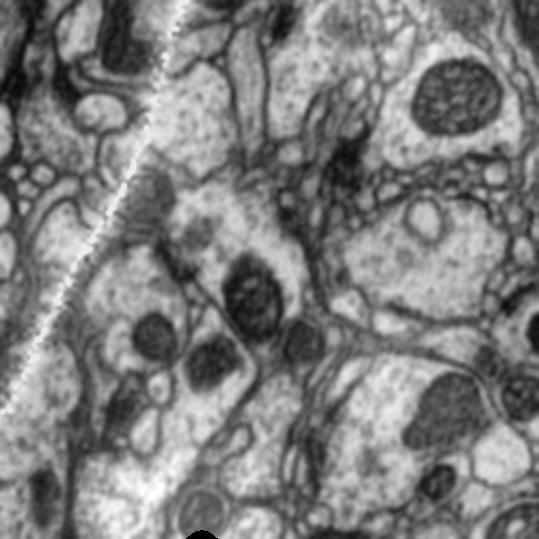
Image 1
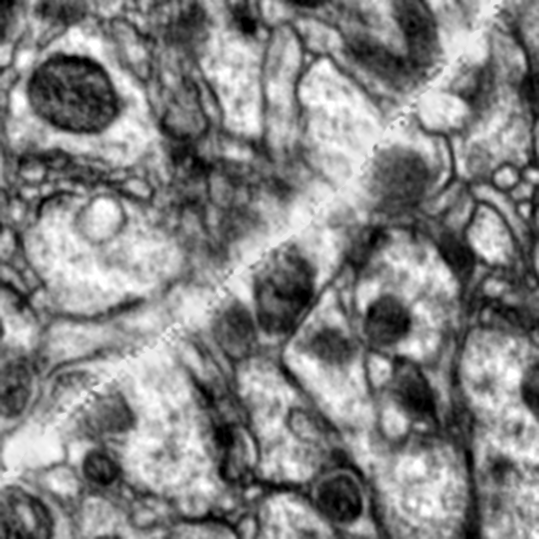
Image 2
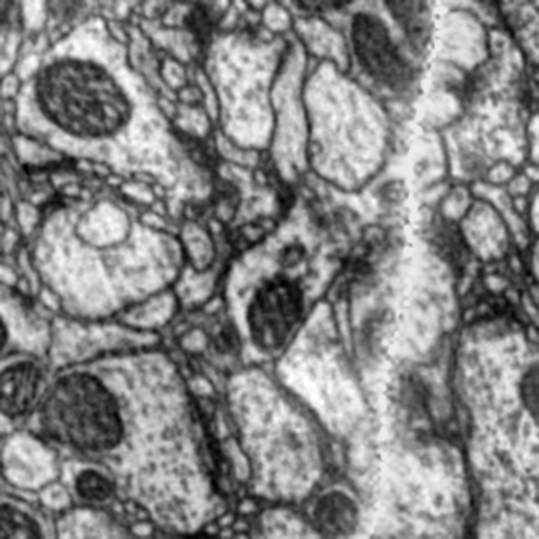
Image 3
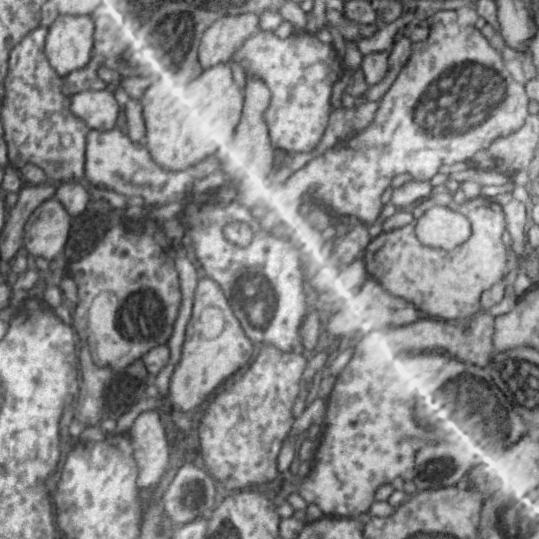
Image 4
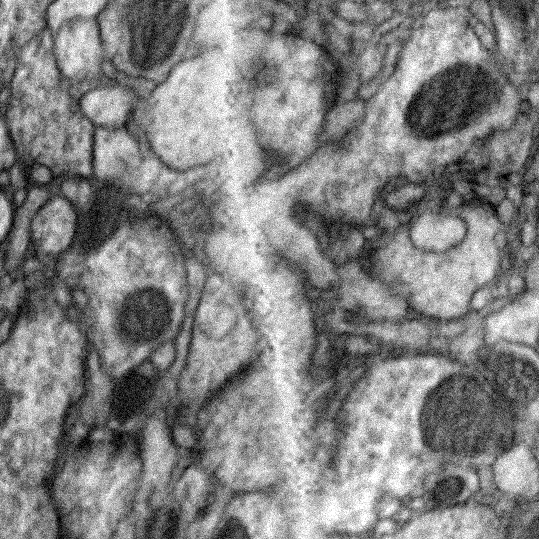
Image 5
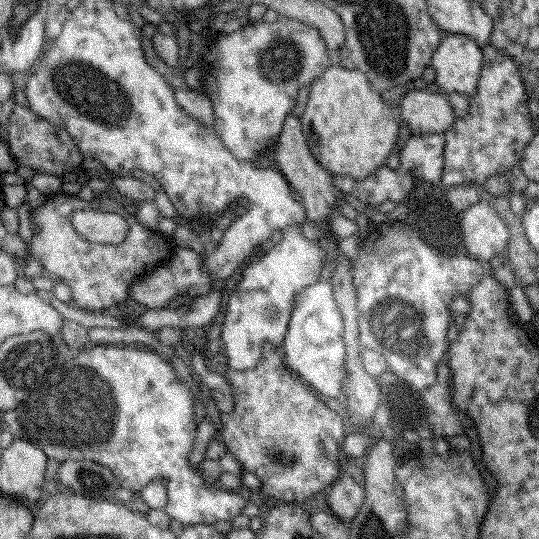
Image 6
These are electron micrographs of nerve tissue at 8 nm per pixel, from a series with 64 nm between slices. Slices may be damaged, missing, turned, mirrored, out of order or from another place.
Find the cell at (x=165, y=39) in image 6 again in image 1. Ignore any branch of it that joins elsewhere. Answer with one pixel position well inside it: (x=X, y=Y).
(x=352, y=91)

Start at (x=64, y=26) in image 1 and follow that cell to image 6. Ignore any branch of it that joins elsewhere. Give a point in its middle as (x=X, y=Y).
(x=457, y=62)

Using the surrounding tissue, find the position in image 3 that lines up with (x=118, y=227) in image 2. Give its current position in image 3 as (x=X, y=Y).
(x=122, y=230)

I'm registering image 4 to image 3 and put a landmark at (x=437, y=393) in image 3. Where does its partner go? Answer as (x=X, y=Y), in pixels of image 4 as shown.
(x=94, y=393)

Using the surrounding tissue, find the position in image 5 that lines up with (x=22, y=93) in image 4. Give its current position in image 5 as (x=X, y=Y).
(x=29, y=93)

